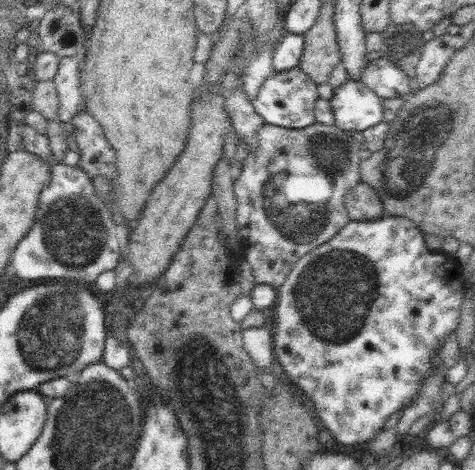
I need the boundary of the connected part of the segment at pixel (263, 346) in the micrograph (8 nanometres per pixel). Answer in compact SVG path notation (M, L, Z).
M248 327L243 329L242 338L246 351L255 362L258 371L272 370L272 363L275 360L272 354L273 337L270 330L265 327Z

